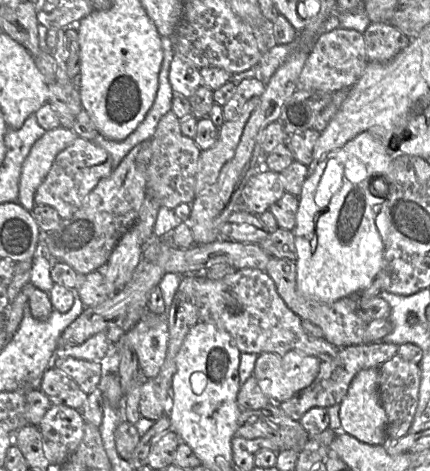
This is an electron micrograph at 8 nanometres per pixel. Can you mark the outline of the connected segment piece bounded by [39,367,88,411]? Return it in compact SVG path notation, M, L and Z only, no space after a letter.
M54 367L43 373L39 389L52 404L68 406L79 411L87 401L88 394L70 377Z

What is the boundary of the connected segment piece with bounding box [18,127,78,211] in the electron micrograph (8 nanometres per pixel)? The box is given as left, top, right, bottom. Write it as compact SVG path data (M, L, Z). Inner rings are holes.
M59 127L46 132L35 142L22 166L22 172L19 181L18 203L22 205L24 209L27 211L32 211L36 206L34 201L36 190L50 171L56 156L62 150L70 146L77 138L77 134L72 130Z

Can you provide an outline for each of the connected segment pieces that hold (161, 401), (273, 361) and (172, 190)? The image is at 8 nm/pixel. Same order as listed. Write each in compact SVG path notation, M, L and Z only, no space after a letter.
M143 379L139 386L139 411L143 418L155 422L162 415L169 415L171 396L167 390L163 390L154 379Z
M303 352L262 353L257 356L253 376L272 403L280 404L314 382L320 363L319 358Z
M171 111L160 119L151 139L152 155L148 168L148 189L152 196L156 197L160 206L172 210L179 204L191 204L195 199L196 174L201 154L194 139L182 134L180 122Z

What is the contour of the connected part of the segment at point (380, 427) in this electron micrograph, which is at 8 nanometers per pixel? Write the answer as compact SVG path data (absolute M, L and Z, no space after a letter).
M368 368L358 372L339 406L341 431L370 445L383 445L388 441L386 436L387 415L379 398L378 368Z

